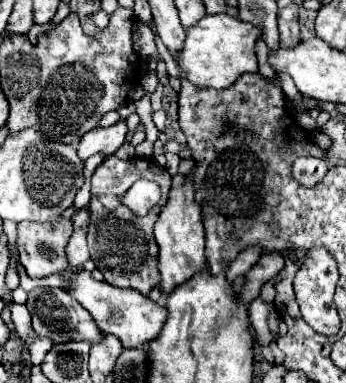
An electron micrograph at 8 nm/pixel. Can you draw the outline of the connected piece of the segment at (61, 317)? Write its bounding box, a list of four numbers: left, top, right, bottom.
[26,288,104,344]

